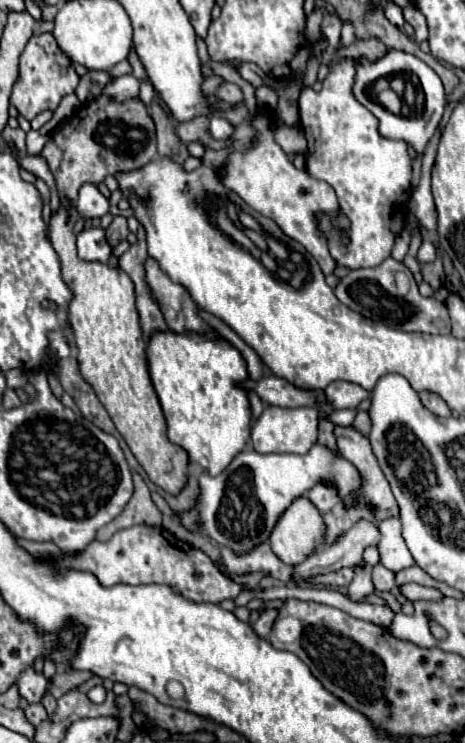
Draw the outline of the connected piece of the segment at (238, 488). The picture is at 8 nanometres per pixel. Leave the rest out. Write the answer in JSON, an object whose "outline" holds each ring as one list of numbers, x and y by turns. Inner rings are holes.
{"outline":[[316,443,306,455,262,455,256,451,240,451,218,477,202,473,198,479,200,495,196,497,194,507,174,517,190,533,204,535,214,543,232,549,232,553,250,553,256,545,268,543,284,509,288,509,292,501,304,497,316,483,336,487,346,509,360,505,360,489,364,485,360,471,344,459,342,453]]}

